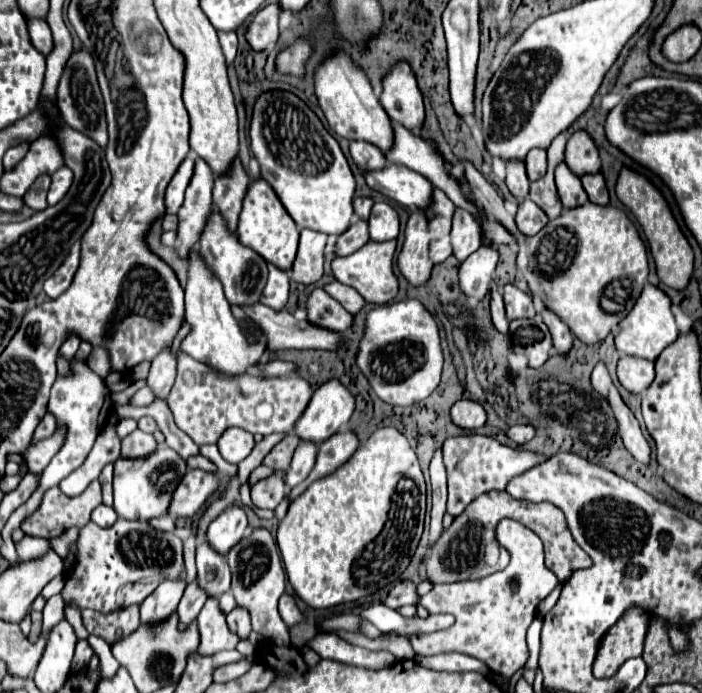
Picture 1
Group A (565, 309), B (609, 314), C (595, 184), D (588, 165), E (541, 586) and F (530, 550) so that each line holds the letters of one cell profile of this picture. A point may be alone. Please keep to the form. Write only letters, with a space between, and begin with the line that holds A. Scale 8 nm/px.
A B
C
D
E F

